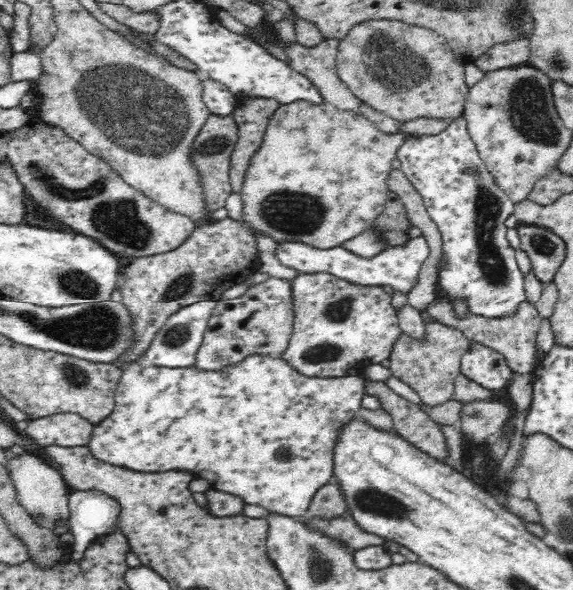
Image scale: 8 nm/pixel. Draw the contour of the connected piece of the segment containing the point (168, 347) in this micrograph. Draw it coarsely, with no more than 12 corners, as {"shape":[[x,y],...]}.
{"shape":[[219,301],[171,315],[145,355],[163,369],[193,367]]}

